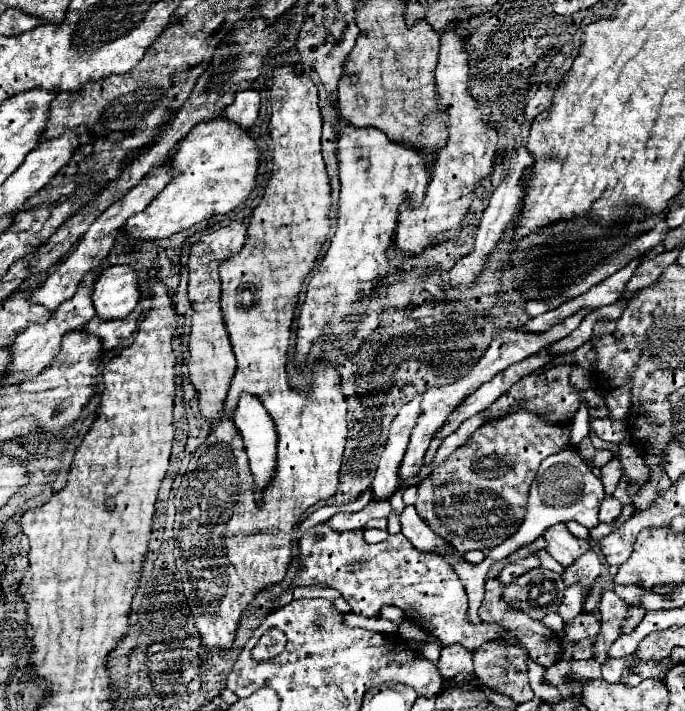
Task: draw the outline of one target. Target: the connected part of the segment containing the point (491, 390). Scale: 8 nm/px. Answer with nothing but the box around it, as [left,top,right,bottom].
[433,351,551,439]

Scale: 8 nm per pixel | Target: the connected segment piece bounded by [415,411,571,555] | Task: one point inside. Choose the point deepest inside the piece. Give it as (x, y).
(475, 500)

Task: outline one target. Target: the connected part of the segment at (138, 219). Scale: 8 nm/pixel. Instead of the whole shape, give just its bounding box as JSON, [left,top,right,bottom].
[123,117,259,241]

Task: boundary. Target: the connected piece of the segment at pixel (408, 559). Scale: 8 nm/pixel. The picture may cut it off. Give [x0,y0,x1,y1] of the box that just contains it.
[273,525,503,651]

